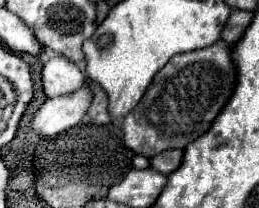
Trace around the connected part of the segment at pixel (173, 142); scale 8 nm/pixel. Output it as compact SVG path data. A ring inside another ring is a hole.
M225 42L211 44L209 48L185 52L169 60L153 78L141 102L123 120L123 142L135 154L153 158L169 148L185 148L189 142L209 130L217 112L229 100L235 86L235 68L229 58Z

